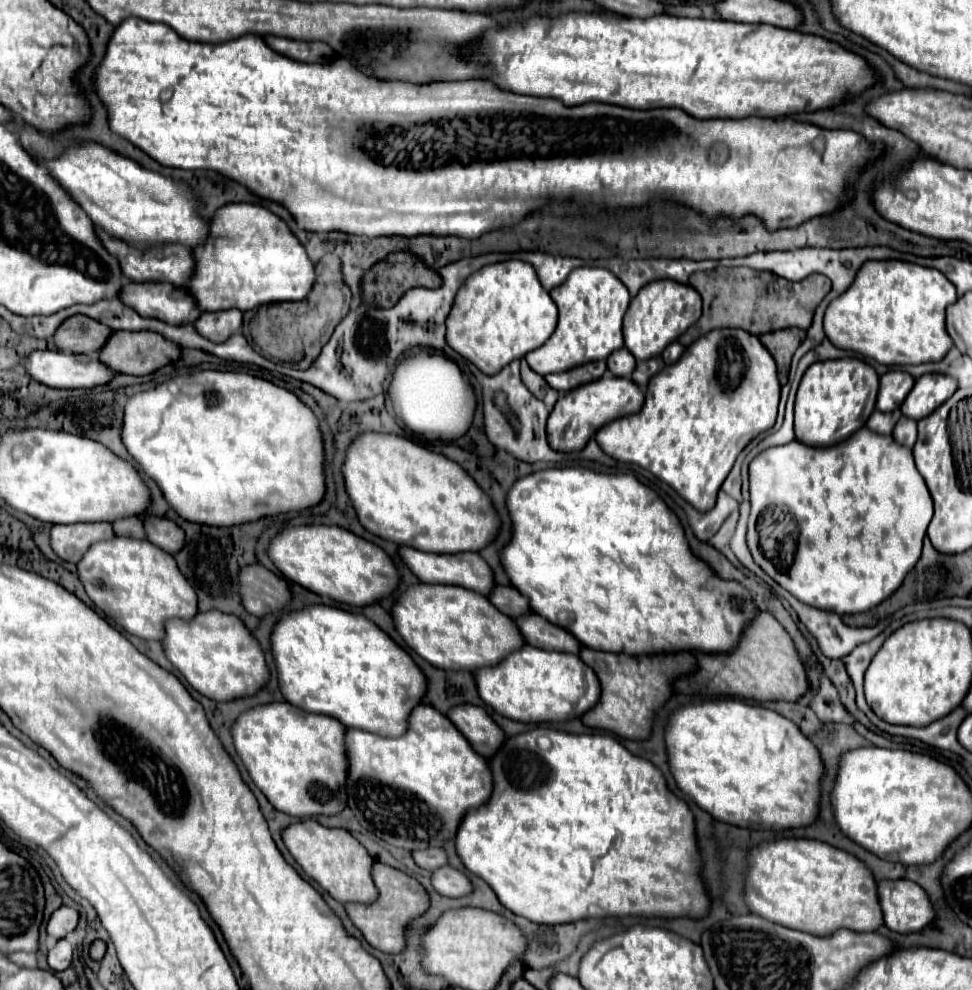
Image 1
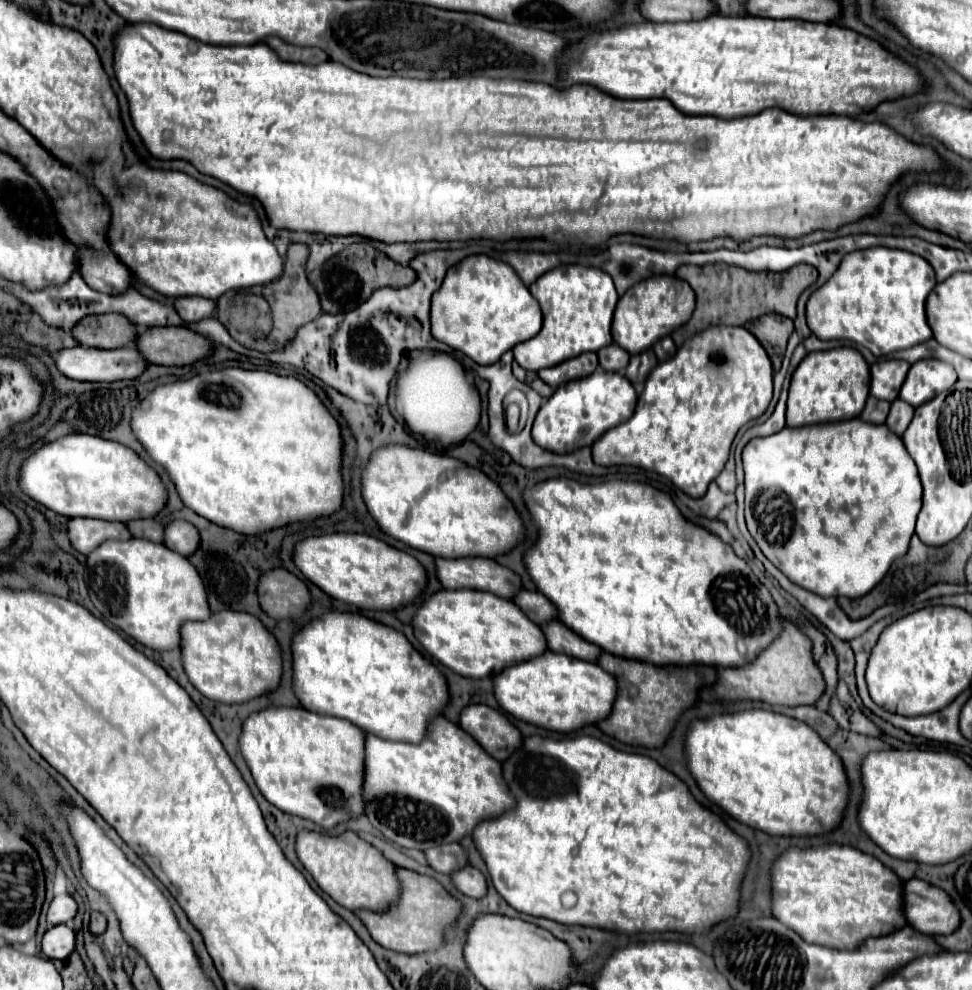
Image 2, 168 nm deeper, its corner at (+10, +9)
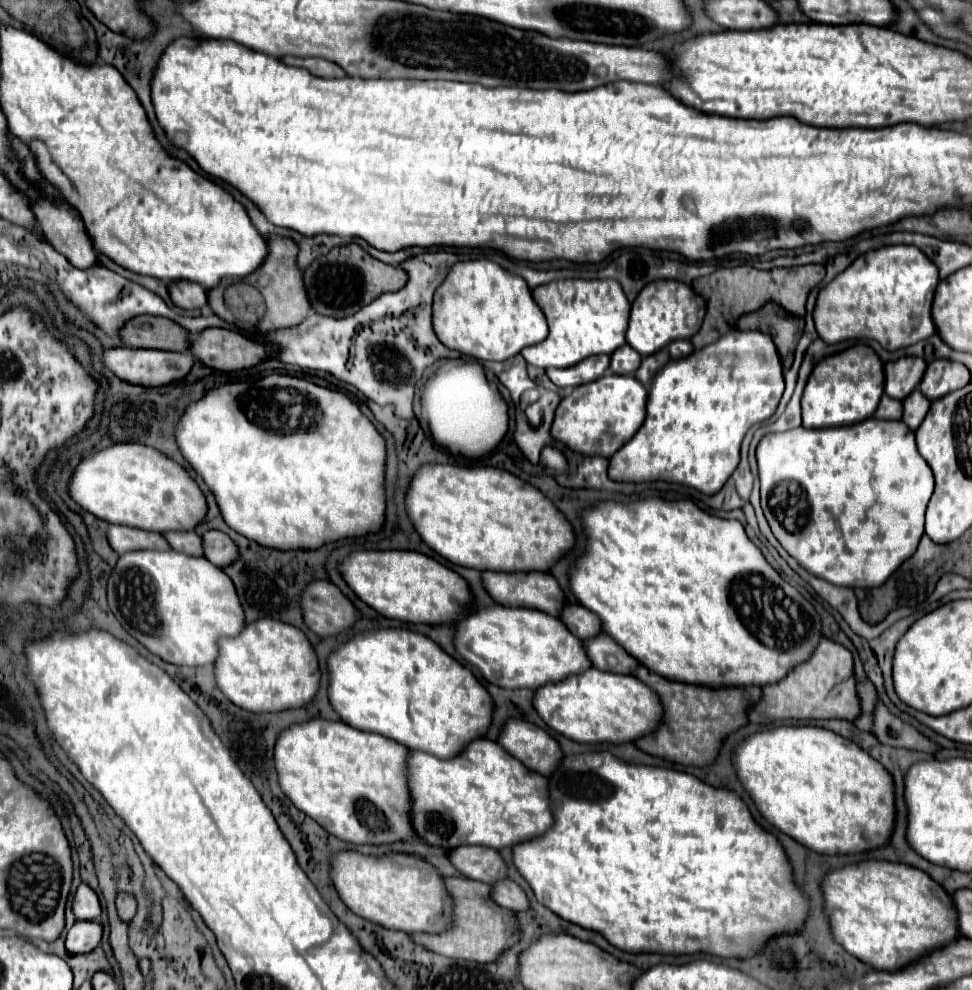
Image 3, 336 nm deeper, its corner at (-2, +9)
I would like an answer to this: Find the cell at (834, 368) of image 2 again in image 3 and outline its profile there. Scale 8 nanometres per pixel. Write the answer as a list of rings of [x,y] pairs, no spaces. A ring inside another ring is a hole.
[[[854,345],[822,359],[802,395],[802,427],[824,429],[860,423],[874,415],[884,393],[884,365],[876,351],[868,345]]]

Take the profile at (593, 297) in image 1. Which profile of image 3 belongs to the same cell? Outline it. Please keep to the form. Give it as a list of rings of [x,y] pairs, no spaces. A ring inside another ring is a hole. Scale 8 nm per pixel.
[[[564,279],[540,285],[532,291],[534,301],[542,309],[550,333],[548,337],[534,345],[522,349],[522,357],[534,367],[558,367],[568,369],[592,355],[610,355],[620,345],[626,343],[626,329],[630,317],[630,303],[614,279],[586,281],[586,279]]]

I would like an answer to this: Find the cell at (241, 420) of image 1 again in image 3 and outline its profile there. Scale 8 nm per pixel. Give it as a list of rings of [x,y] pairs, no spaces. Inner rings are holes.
[[[288,375],[266,377],[266,387],[248,381],[228,383],[186,407],[176,441],[216,495],[224,521],[258,545],[280,551],[320,549],[326,543],[378,533],[384,527],[386,439],[346,393],[306,385]]]

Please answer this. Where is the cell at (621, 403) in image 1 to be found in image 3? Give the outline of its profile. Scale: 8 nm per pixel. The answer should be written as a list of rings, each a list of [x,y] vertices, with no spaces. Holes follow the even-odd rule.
[[[604,375],[598,381],[576,387],[560,401],[552,425],[552,435],[582,455],[612,457],[644,423],[646,397],[648,393],[638,379],[630,375]]]

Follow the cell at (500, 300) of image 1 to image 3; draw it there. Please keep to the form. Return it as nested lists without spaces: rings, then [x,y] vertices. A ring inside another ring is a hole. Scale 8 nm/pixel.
[[[476,259],[476,261],[462,261],[456,263],[440,289],[434,293],[434,305],[432,305],[432,329],[442,345],[448,349],[460,351],[464,355],[470,355],[474,359],[482,361],[506,361],[520,353],[528,345],[536,345],[546,339],[548,325],[546,317],[532,299],[532,293],[522,277],[516,277],[502,269],[498,263],[492,263],[488,259]]]

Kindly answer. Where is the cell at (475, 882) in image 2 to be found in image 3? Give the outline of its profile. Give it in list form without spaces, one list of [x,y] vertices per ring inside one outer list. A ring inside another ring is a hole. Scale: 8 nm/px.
[[[504,879],[500,885],[492,885],[492,899],[510,911],[528,911],[530,901],[522,887],[518,887],[514,881]]]

